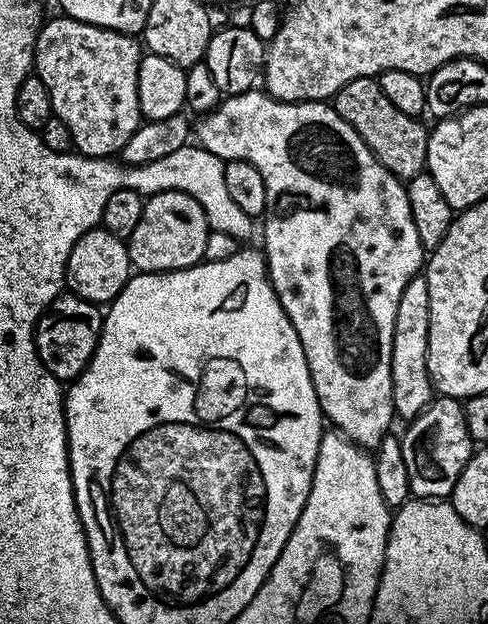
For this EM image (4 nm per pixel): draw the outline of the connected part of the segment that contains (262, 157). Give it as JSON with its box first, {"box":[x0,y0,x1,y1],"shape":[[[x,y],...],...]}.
{"box":[194,89,426,453],"shape":[[[253,89],[243,91],[240,95],[229,95],[201,123],[194,127],[194,135],[199,146],[214,153],[219,159],[241,159],[250,161],[258,173],[262,173],[262,181],[266,181],[266,214],[264,222],[264,260],[268,263],[268,280],[272,283],[274,293],[286,313],[290,317],[290,325],[294,325],[294,333],[298,333],[298,341],[302,341],[302,349],[306,353],[306,361],[310,369],[310,377],[314,385],[316,399],[320,402],[320,413],[329,424],[332,423],[337,432],[345,435],[351,443],[363,447],[372,453],[393,430],[392,419],[396,415],[396,407],[392,403],[391,381],[391,349],[394,341],[395,318],[398,316],[398,301],[402,301],[403,289],[410,280],[421,274],[426,263],[426,250],[419,241],[419,235],[411,216],[410,201],[407,200],[407,189],[401,180],[390,174],[376,159],[376,153],[364,142],[362,137],[336,112],[335,106],[324,101],[311,103],[284,103],[269,95],[267,90]]]}

